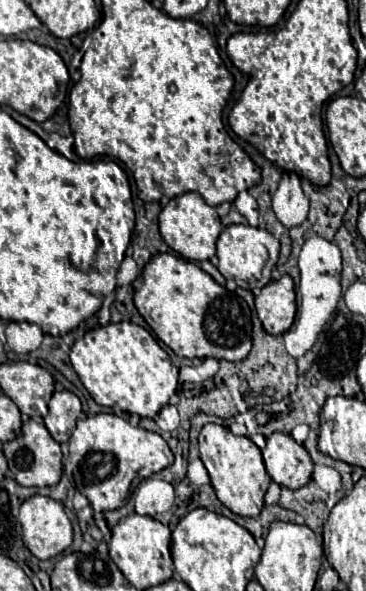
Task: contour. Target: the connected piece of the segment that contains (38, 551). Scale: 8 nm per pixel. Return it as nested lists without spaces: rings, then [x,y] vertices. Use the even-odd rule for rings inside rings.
[[[33,495],[25,499],[20,507],[19,523],[23,527],[23,543],[37,559],[51,559],[63,553],[73,543],[73,529],[71,529],[69,517],[65,515],[65,507],[63,503],[51,497]]]

